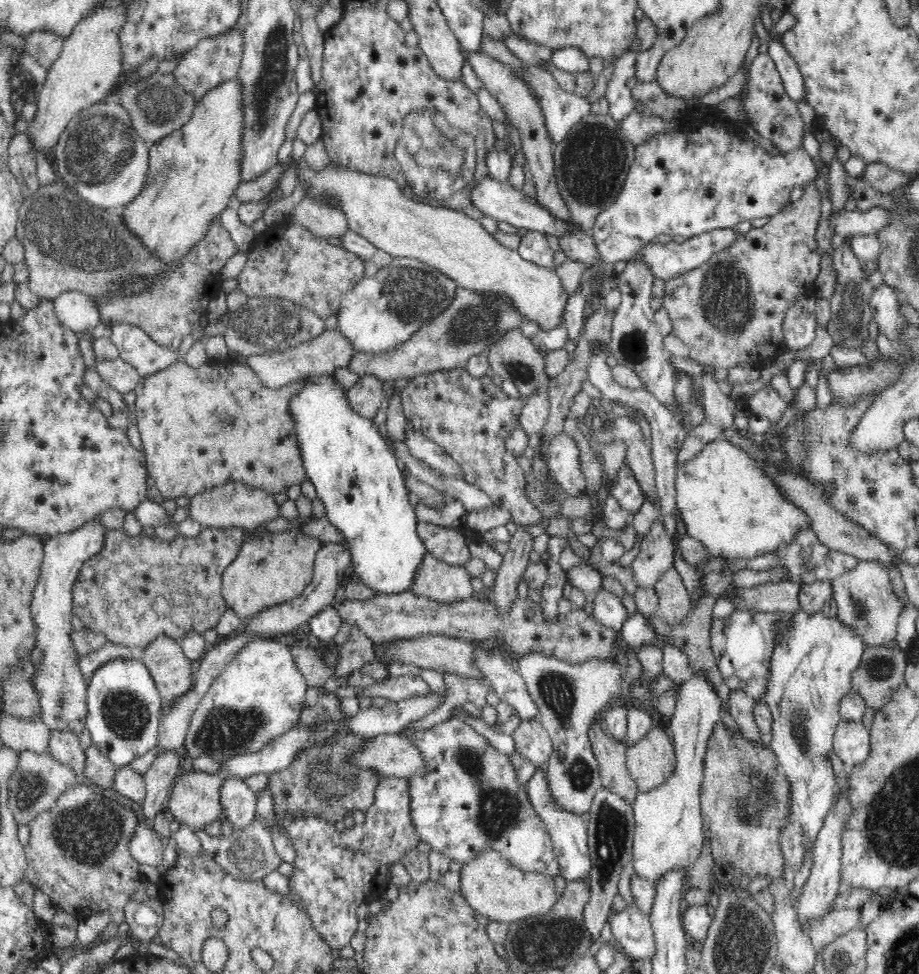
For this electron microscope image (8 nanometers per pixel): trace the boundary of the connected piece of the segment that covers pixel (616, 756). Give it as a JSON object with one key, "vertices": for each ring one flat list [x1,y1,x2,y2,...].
{"vertices":[[594,718,594,722,590,724,588,734,594,756,599,764,603,787,615,792,628,804,633,805,639,788,627,769,628,746,624,742,615,741,606,736,597,720,598,718]]}

